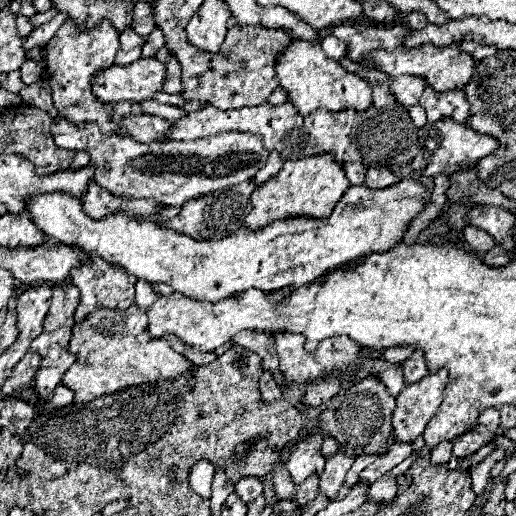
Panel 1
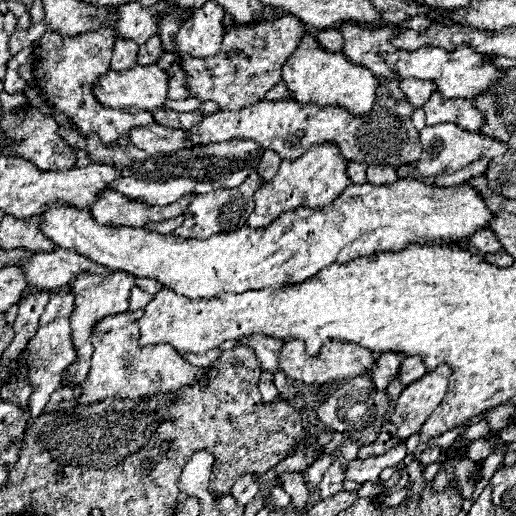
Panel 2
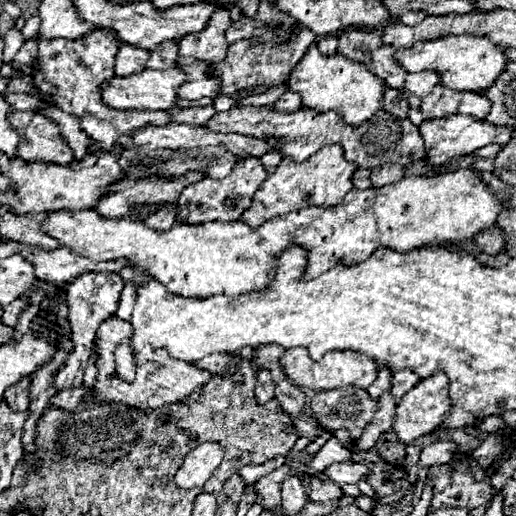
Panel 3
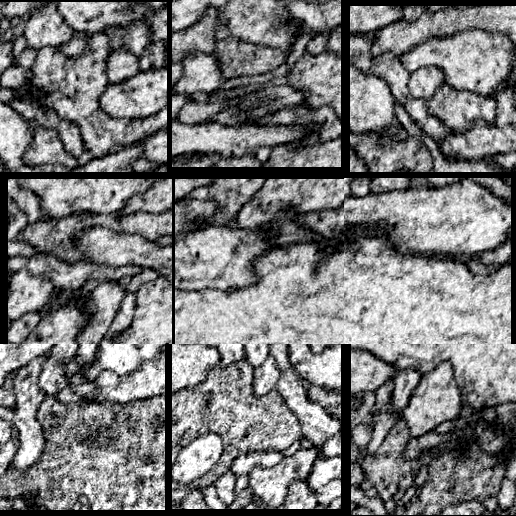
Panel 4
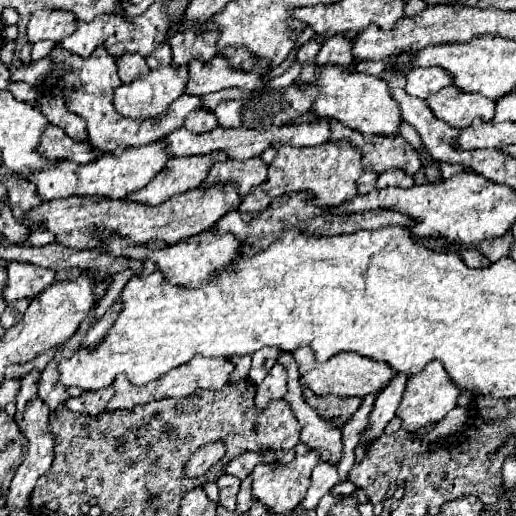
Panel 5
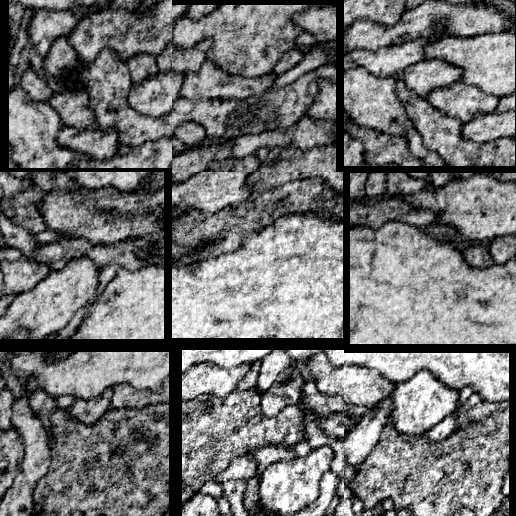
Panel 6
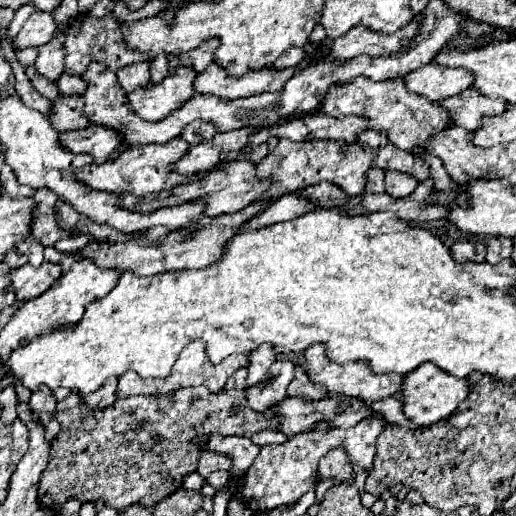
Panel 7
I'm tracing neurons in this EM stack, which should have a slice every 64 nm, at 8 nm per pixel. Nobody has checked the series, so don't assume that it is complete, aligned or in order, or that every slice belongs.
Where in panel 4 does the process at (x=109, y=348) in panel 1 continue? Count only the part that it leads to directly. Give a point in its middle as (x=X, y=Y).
(x=184, y=365)

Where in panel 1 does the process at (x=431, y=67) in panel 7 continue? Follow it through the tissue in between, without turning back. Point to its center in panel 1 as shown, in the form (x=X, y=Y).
(x=409, y=89)

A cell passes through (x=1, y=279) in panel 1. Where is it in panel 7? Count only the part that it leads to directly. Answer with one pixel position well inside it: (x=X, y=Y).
(x=29, y=282)

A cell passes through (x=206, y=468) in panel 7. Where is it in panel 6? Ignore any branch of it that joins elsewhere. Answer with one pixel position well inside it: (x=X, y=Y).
(x=242, y=469)

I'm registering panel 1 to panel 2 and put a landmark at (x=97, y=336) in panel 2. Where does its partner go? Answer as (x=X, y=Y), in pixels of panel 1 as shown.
(x=98, y=335)

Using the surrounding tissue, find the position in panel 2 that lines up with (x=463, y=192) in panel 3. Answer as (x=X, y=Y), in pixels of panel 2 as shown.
(x=462, y=200)

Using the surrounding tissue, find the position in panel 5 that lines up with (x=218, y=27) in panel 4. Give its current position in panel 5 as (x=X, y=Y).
(x=219, y=30)

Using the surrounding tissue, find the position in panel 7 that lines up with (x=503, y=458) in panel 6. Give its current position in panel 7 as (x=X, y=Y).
(x=510, y=449)

